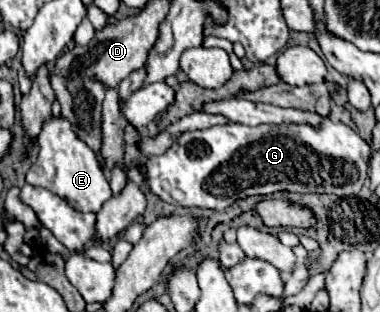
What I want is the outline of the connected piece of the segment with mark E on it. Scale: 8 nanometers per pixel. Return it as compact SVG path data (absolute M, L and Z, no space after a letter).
M51 118L45 122L39 134L39 156L37 162L27 172L27 182L31 186L45 188L61 198L79 212L99 212L103 202L111 198L111 188L103 170L95 158L95 154L73 134L69 122L65 118Z

